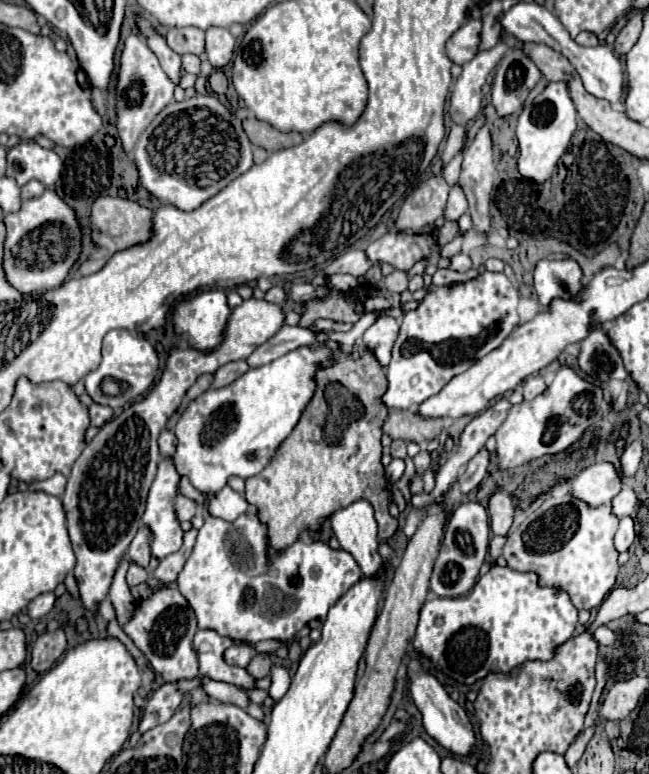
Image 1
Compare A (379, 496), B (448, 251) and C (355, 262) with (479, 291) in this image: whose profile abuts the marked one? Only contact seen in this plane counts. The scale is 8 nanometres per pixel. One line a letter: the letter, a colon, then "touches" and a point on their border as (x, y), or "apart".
A: touches (384, 389)
B: apart
C: apart

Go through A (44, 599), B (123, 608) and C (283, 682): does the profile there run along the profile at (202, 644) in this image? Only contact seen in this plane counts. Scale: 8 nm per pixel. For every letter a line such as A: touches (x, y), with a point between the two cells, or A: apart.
A: apart
B: apart
C: touches (270, 682)

